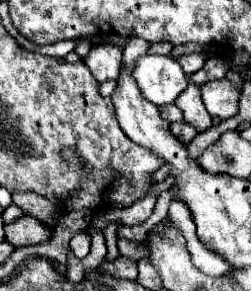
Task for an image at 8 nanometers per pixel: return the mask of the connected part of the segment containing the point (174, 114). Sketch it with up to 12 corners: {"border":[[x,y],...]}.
{"border":[[176,105],[160,107],[164,121],[182,121],[182,111]]}

